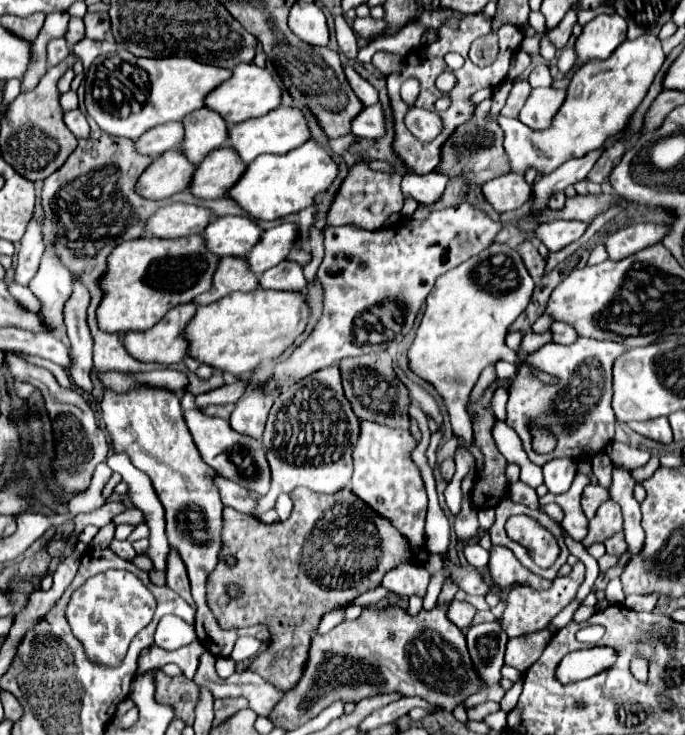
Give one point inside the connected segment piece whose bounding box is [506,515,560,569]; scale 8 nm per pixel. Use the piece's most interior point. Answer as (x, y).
(543, 547)

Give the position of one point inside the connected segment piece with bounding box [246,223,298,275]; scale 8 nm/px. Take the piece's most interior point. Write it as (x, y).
(273, 248)

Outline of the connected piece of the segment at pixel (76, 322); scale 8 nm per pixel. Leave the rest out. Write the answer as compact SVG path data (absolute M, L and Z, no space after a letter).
M72 283L72 295L66 301L64 327L70 339L70 379L74 387L92 391L90 371L92 371L92 337L86 323L86 309L90 305L90 293L80 283Z

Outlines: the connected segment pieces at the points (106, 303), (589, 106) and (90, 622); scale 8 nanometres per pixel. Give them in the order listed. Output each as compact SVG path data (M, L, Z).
M190 235L180 239L160 239L160 237L140 237L118 245L108 257L106 277L102 277L104 299L98 307L98 327L108 333L122 331L146 331L156 325L172 307L182 305L208 291L212 285L214 269L218 269L220 257L214 257L210 249L206 249L202 235Z
M644 33L634 41L626 39L606 61L586 61L582 69L576 69L568 85L566 101L548 129L534 131L518 119L498 115L496 121L504 131L504 149L510 157L512 171L524 173L534 167L540 173L552 173L568 159L584 157L588 151L602 147L610 135L626 127L630 115L646 97L664 59L666 55L656 35Z
M110 569L98 575L102 577L90 577L80 589L74 591L66 607L66 617L92 661L102 665L120 665L132 637L152 621L156 599L148 587L130 571Z

